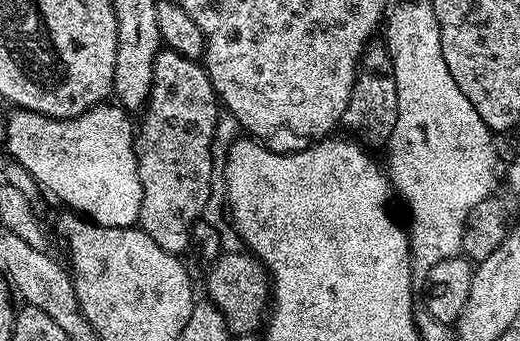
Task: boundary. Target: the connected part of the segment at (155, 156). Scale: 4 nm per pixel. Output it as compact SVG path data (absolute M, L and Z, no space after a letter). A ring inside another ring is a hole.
M164 47L157 54L153 66L151 97L142 109L143 121L138 121L135 137L135 157L139 163L139 177L143 193L138 227L143 229L161 250L183 254L191 242L191 228L206 213L213 195L211 189L211 147L217 144L215 127L219 125L221 105L215 87L207 76L207 69L200 61L190 60Z

